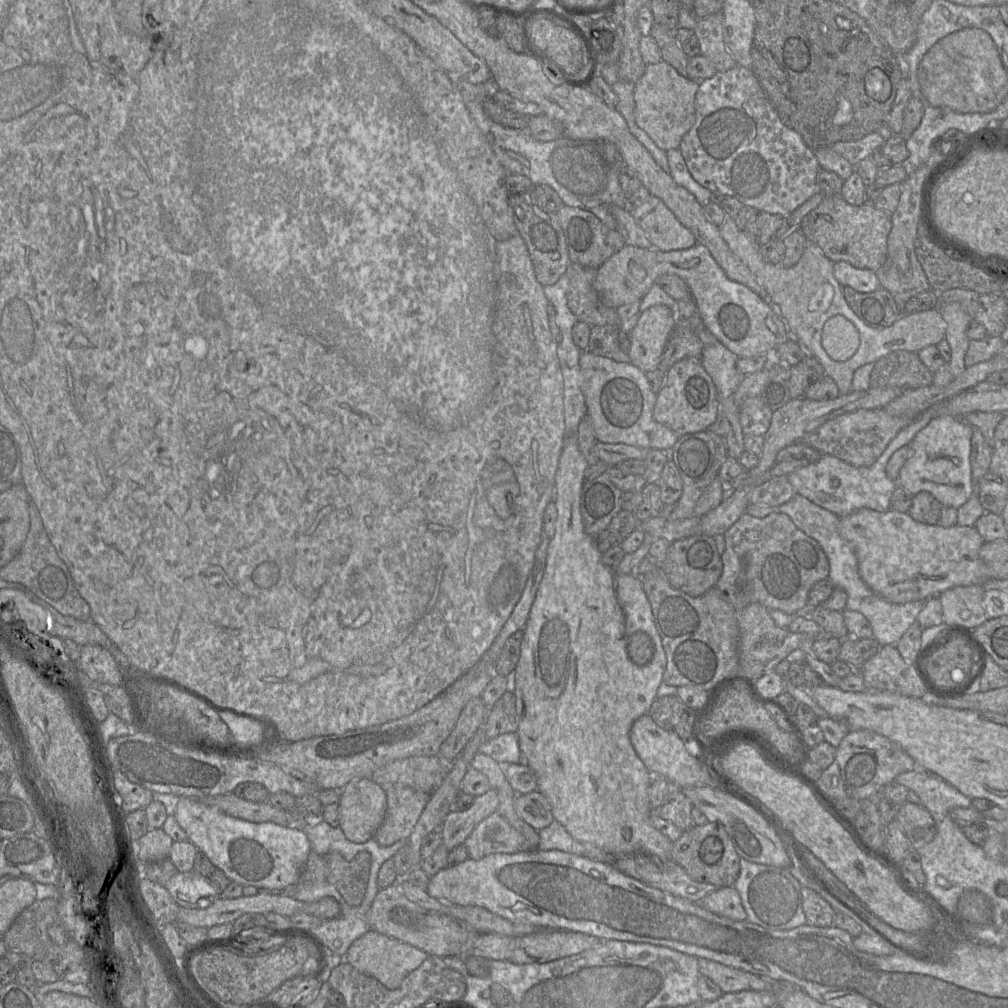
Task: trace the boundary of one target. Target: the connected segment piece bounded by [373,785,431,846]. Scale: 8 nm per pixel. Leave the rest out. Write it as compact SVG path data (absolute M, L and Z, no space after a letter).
M405 785L385 786L387 810L373 837L381 846L408 839L430 800L431 793Z

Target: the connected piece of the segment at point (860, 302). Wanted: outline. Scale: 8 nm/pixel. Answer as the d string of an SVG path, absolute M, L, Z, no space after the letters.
M845 286L843 294L855 314L871 327L890 326L904 314L891 293L883 287L863 293Z

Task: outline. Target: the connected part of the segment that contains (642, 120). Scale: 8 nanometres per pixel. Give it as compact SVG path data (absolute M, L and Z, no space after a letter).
M666 61L646 65L645 72L634 86L634 118L662 150L677 149L695 121L695 96L699 82L682 76Z

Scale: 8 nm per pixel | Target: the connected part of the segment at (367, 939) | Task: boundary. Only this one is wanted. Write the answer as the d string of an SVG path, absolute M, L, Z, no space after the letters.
M370 929L350 945L344 960L360 973L377 979L388 989L397 989L404 978L418 968L427 957L427 953L408 943Z

